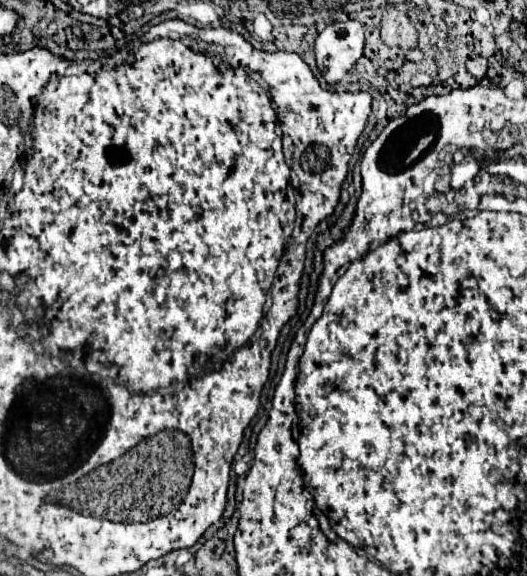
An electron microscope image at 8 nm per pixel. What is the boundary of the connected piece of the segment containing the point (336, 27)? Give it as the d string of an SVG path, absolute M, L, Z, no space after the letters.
M336 21L316 39L316 61L324 79L340 83L364 51L364 29L360 21Z

